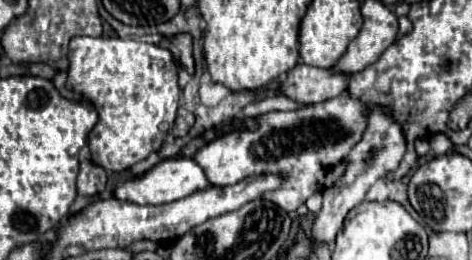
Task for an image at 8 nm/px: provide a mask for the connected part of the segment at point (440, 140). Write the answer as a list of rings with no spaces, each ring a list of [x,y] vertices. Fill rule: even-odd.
[[[436,133],[436,135],[430,135],[430,147],[436,155],[444,155],[446,151],[452,151],[454,145],[452,141],[444,135],[444,133]]]

